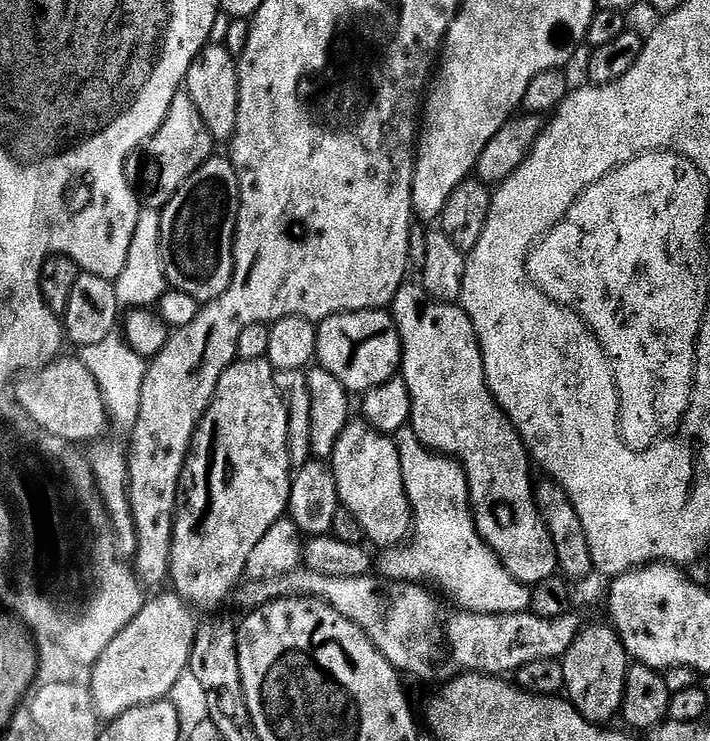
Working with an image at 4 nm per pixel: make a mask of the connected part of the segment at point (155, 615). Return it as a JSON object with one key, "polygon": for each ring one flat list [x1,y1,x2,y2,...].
{"polygon":[[167,590,161,596,145,599,142,610,124,627,102,650,100,657,96,659,95,664,91,665,92,680,90,687,92,697,96,703,96,712,105,721,111,722,117,720,126,710,134,706,143,704,152,704,155,700,163,700,171,697,172,687,180,680,180,675,187,673,190,668,192,658,192,645,196,643,196,633,198,623,192,615,193,609,185,602,183,598,177,596,175,591]]}

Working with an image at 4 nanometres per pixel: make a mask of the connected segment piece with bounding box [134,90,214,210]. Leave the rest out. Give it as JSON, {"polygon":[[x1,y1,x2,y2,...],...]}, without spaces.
{"polygon":[[187,91,176,93,174,102,170,102,170,110,162,122,160,129,143,145,144,172,140,172,134,183,136,195,141,205,146,208,164,209,174,198,174,194,206,162,214,155,214,141,206,122,202,122,202,114,198,114,198,106,188,97]]}

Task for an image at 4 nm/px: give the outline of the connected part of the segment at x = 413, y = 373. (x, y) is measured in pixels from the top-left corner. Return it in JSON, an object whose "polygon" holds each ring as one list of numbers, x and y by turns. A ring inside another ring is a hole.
{"polygon":[[405,286,398,290,398,294,392,300,390,315,396,322,397,330,400,331,402,379,412,399,410,427,414,430,414,434,418,434,420,441,433,452,451,453,460,467,468,473,468,499,476,505,472,509,472,516,478,522,482,521,485,529,498,527,500,520,508,528,517,524,518,527,524,528,525,534,530,539,536,540,538,551,546,554,554,553,554,542,536,505,534,479,532,480,531,474,528,473,528,464,530,468,528,450,512,421,501,410,488,388,482,350,467,312,459,303,433,300,423,287],[483,500,488,507,488,517,485,520,483,520,484,512,479,508]]}

